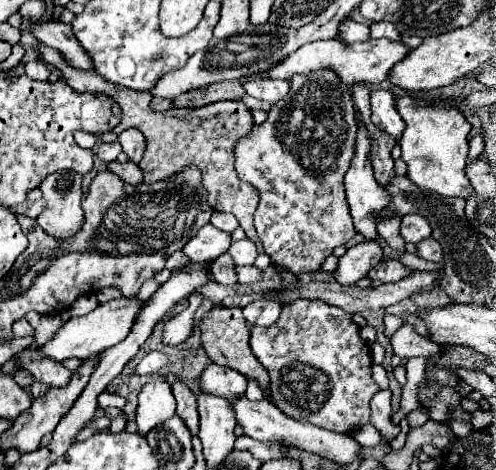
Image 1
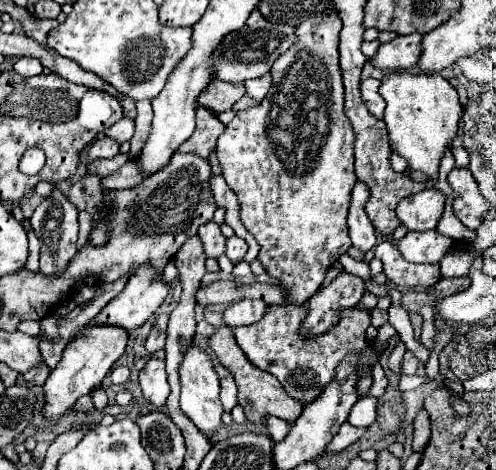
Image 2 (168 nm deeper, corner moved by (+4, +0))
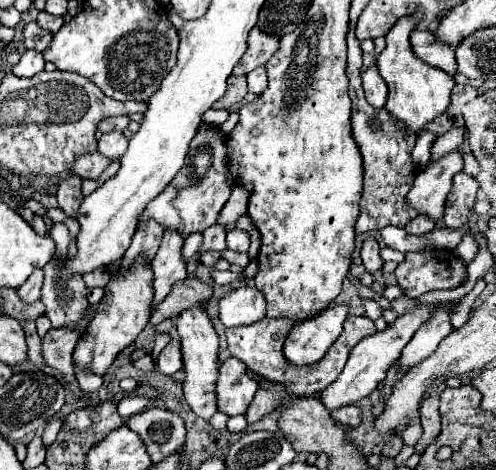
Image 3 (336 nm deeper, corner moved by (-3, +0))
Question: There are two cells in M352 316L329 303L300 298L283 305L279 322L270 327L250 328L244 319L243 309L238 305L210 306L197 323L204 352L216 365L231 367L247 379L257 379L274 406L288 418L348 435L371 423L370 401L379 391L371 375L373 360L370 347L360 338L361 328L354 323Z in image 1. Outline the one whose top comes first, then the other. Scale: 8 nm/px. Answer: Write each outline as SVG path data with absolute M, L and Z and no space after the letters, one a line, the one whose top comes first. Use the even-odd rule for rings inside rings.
M300 298L283 305L279 322L270 327L251 327L252 354L269 376L267 397L288 418L345 435L371 423L370 401L379 388L371 375L370 347L360 338L361 328L352 316L329 303Z
M232 305L232 307L210 306L208 312L197 323L200 327L202 347L212 362L216 363L216 365L231 367L231 369L235 369L235 371L245 375L247 379L257 379L263 392L268 394L269 376L264 366L252 354L249 342L251 328L246 323L246 319L244 319L243 309L238 305Z

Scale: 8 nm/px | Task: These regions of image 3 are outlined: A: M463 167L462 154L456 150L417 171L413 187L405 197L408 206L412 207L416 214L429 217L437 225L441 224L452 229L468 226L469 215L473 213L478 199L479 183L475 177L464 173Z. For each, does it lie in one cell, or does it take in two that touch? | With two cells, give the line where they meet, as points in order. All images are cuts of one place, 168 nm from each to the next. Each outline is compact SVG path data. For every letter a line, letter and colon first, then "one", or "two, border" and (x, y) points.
A: two, border (461, 169), (452, 178), (451, 188), (446, 195), (441, 223)

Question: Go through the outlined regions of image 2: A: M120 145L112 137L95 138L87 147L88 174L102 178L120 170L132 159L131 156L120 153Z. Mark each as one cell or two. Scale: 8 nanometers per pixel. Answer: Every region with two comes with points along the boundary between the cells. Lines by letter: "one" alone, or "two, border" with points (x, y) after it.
A: two, border (119, 154), (108, 158), (94, 158), (88, 162)

